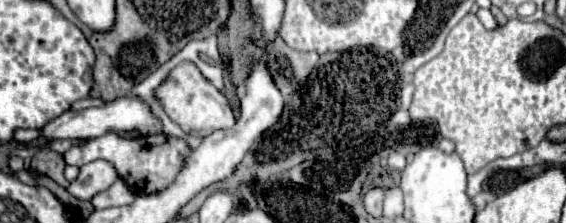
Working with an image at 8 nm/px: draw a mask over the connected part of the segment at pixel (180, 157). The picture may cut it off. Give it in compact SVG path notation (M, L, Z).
M106 133L104 137L88 139L84 145L70 147L70 151L62 153L66 165L86 165L96 159L106 159L116 173L120 173L120 179L128 185L132 193L158 193L160 189L166 189L176 181L176 173L184 169L184 157L192 153L190 145L174 135L168 133L156 133L148 137L134 137L126 139L116 133Z

